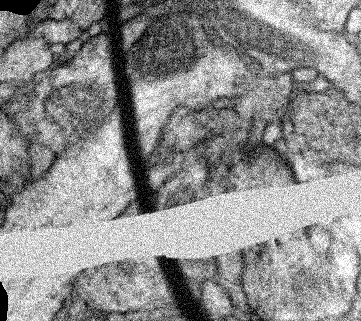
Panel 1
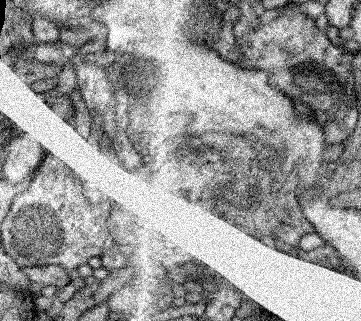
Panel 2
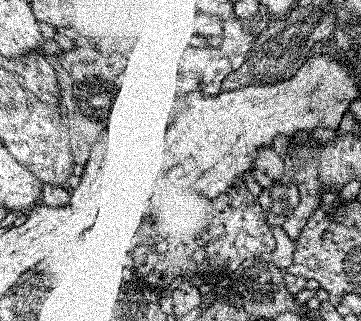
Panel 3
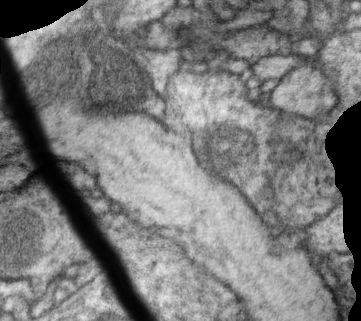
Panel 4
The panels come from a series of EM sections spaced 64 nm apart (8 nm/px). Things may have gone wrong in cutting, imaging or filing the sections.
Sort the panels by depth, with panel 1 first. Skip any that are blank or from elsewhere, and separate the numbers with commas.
1, 4, 3, 2

